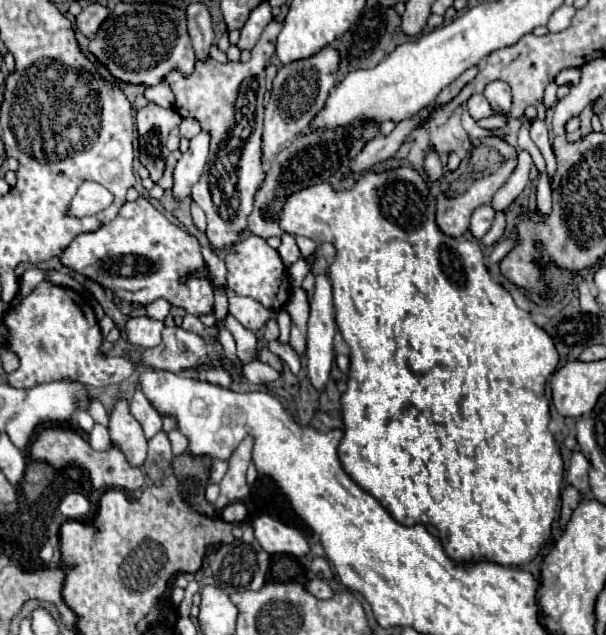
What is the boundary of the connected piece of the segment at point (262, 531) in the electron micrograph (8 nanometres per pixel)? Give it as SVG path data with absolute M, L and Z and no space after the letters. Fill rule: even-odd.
M262 514L262 516L254 518L252 528L254 528L256 540L260 542L260 546L268 554L304 556L310 550L304 534L298 528L288 526L288 524L276 520L268 514Z

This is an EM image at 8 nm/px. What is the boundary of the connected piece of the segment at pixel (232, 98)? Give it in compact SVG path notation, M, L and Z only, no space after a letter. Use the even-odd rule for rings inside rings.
M272 20L256 46L252 48L252 58L248 62L226 62L220 64L214 58L206 58L204 62L196 60L194 72L190 76L180 74L180 70L172 70L166 80L170 82L170 88L176 94L176 112L182 118L196 118L204 130L212 132L212 142L210 142L210 156L204 166L202 178L192 186L190 198L206 212L208 218L208 228L206 236L208 242L214 250L226 252L232 248L236 242L240 242L240 234L246 230L246 220L248 214L252 212L252 204L256 198L256 190L260 190L260 182L264 182L264 164L262 164L262 116L264 116L264 92L266 92L266 60L274 54L276 50L276 36L280 34L284 22Z

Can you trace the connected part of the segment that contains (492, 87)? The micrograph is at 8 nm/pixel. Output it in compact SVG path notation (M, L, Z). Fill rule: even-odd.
M490 82L484 90L484 96L494 106L496 112L510 112L510 90L506 82Z

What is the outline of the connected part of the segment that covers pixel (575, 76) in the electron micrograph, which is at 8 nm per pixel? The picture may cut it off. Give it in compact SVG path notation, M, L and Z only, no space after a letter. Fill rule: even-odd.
M566 68L556 76L558 84L572 84L574 86L574 84L578 84L578 80L580 80L580 70L578 68Z

